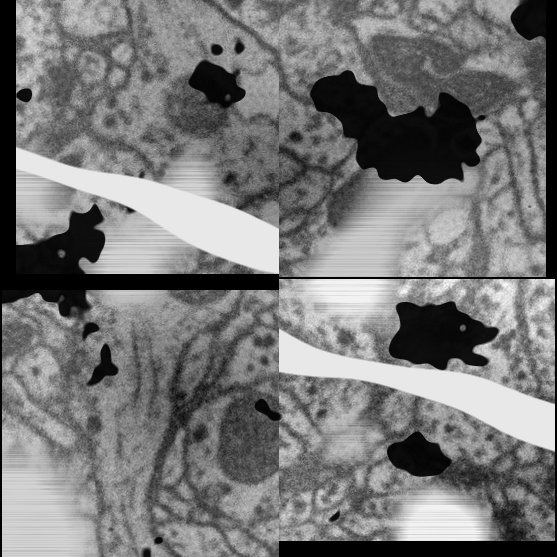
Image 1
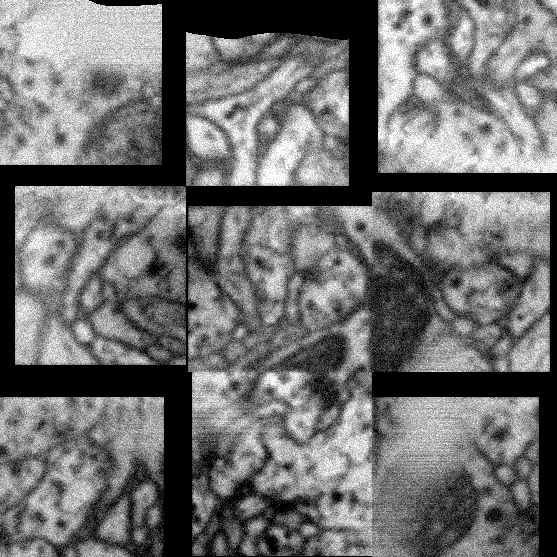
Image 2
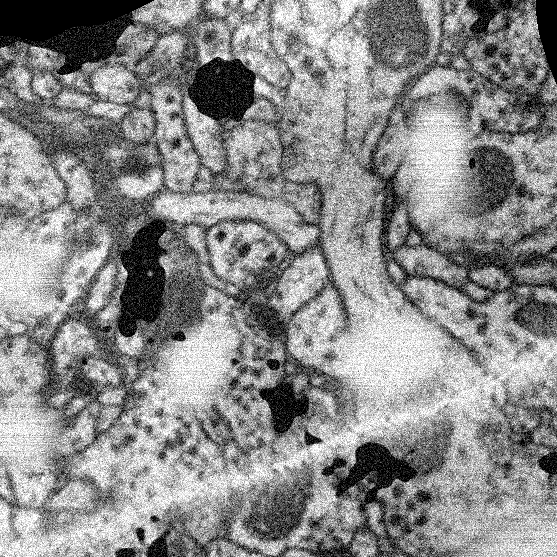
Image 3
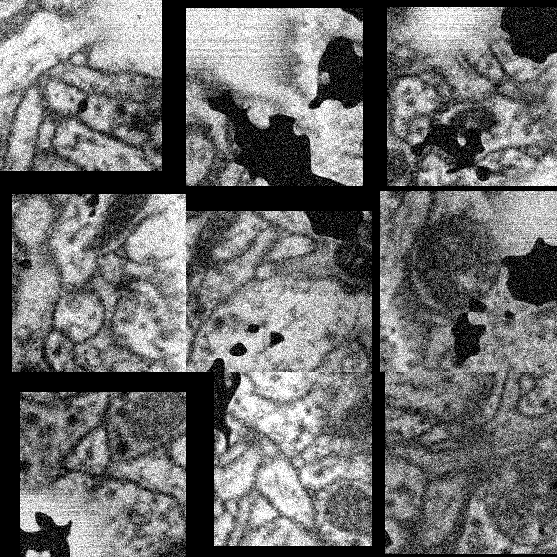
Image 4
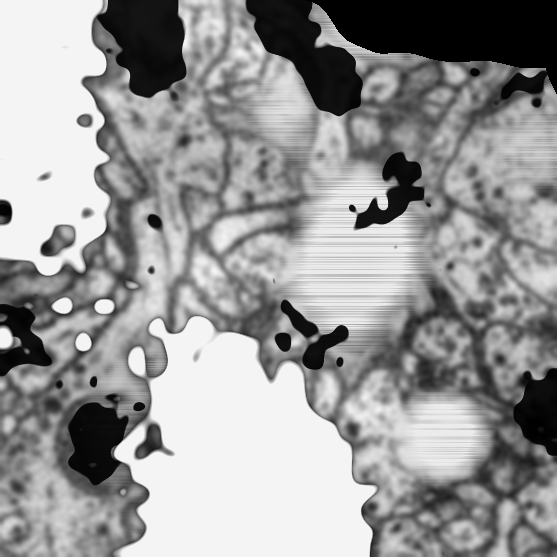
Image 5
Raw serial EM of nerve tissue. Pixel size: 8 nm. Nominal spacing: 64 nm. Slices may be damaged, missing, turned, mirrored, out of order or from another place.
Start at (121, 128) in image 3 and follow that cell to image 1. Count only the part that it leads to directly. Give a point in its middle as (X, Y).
(467, 31)

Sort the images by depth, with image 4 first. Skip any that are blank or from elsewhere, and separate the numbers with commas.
4, 2, 5, 3, 1

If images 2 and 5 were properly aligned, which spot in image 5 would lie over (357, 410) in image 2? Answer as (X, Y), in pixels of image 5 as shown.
(389, 398)

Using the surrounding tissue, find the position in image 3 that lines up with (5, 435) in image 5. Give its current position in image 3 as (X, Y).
(501, 412)

